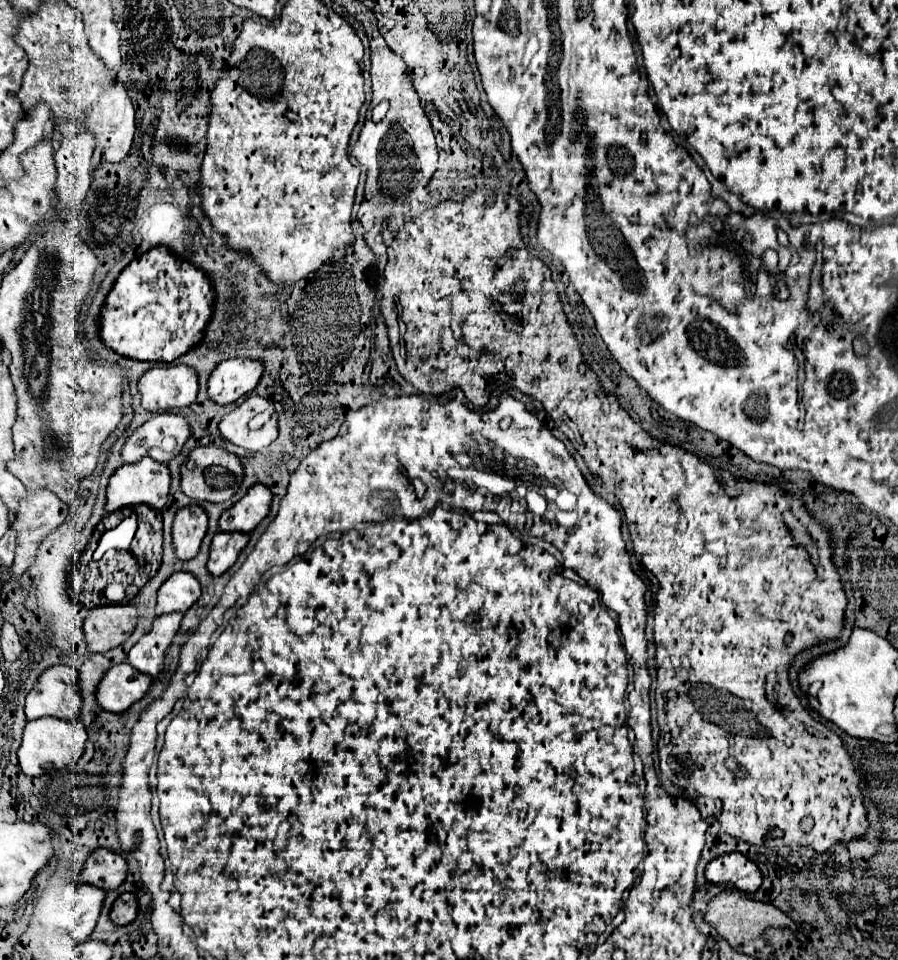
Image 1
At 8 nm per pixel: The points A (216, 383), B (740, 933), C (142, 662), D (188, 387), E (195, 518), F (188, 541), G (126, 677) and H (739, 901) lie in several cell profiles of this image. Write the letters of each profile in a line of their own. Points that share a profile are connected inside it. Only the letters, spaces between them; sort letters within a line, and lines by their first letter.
A
B H
C
D
E F
G

